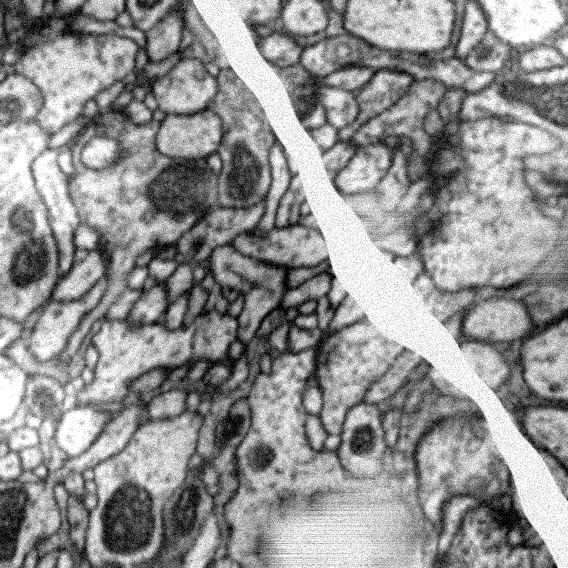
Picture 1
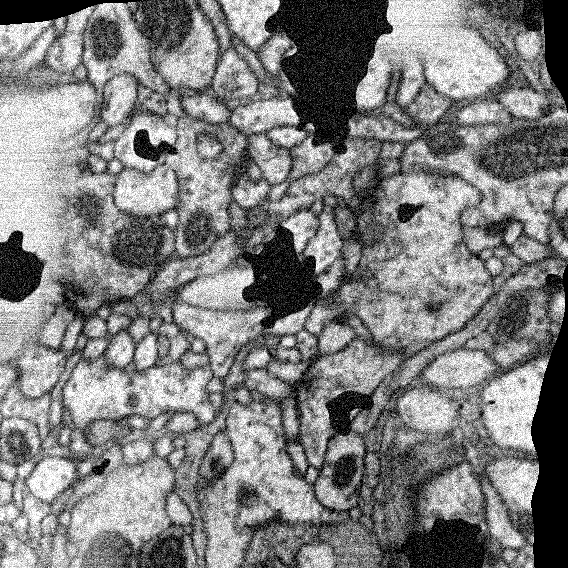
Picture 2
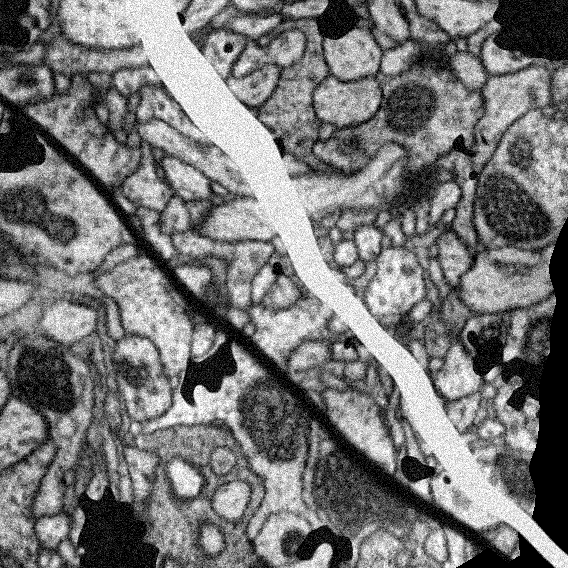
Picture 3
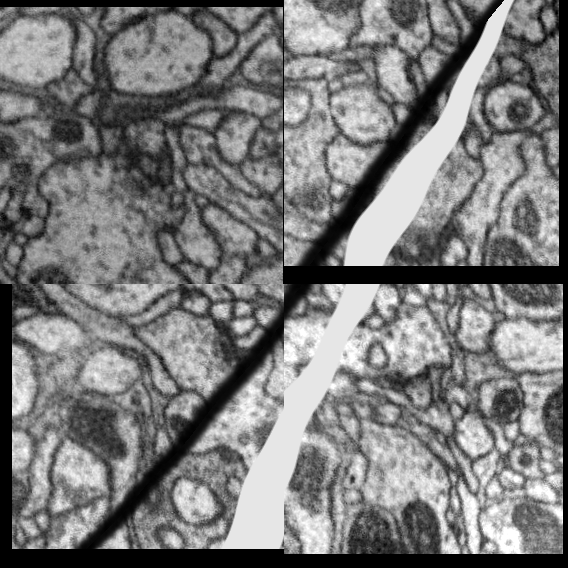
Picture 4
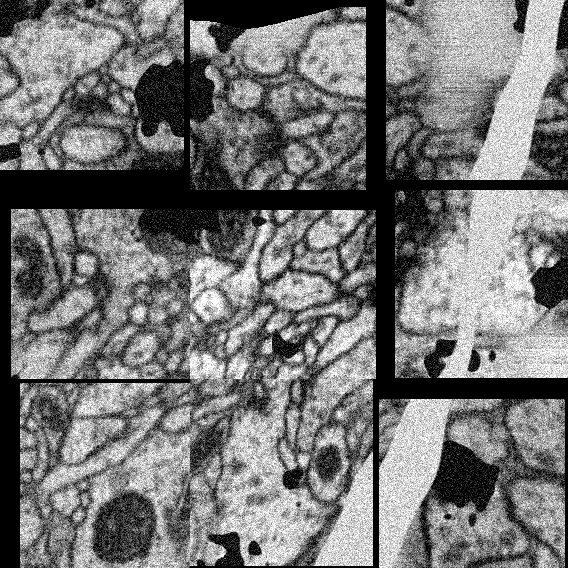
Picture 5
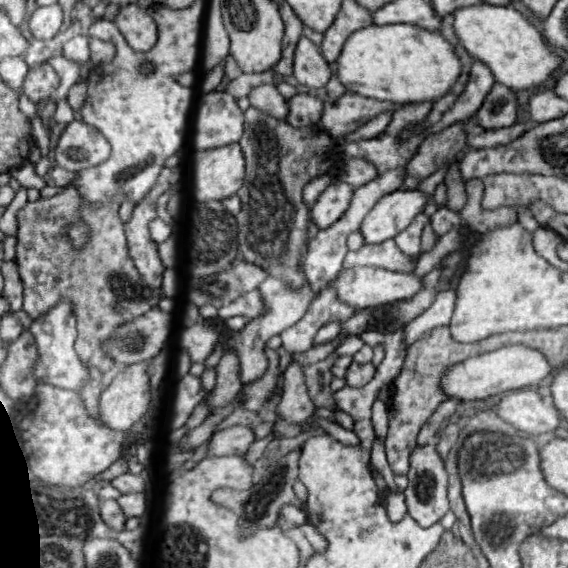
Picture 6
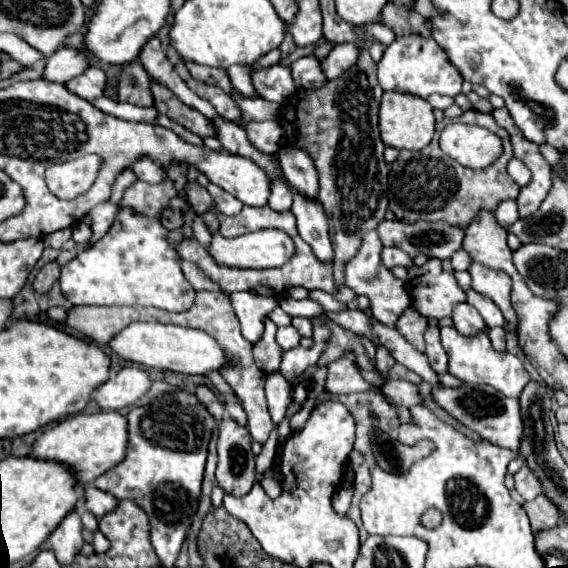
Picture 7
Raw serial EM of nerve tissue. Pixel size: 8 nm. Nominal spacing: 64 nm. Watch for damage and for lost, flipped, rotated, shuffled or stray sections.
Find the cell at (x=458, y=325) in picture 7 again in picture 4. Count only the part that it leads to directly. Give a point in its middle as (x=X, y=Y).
(x=387, y=296)

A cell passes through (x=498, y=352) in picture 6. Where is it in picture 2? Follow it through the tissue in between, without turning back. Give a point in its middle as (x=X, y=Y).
(x=463, y=367)

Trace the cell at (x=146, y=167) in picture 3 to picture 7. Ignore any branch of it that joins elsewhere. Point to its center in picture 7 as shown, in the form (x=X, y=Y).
(x=230, y=206)

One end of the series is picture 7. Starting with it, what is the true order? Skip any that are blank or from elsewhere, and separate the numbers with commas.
7, 6, 5, 1, 2, 4, 3

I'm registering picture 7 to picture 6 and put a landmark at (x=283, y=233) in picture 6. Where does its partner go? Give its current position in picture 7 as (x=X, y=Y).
(x=347, y=189)

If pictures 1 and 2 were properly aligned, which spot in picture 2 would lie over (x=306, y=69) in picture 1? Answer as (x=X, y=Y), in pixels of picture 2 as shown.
(x=240, y=132)

